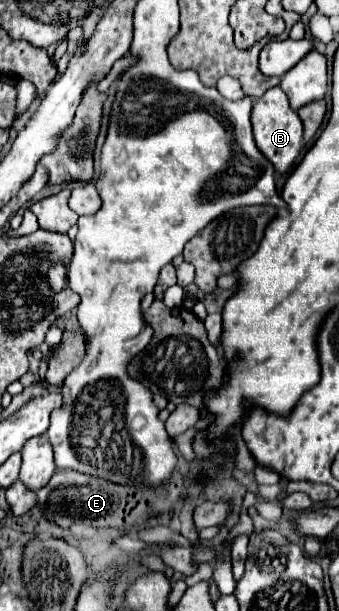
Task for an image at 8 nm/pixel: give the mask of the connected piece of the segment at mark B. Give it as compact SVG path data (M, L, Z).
M279 86L269 88L255 104L251 112L251 124L253 124L253 136L257 148L263 152L263 156L275 166L277 172L287 172L295 160L301 154L303 148L303 124L299 120L299 114L291 110L287 96Z

